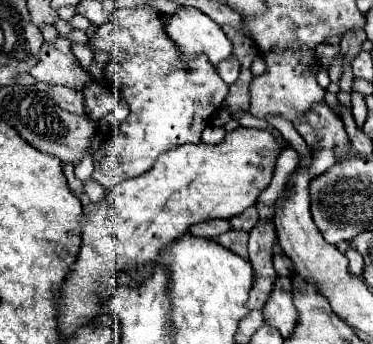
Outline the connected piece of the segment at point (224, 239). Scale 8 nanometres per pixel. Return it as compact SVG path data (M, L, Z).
M229 231L229 233L225 233L225 235L219 235L217 241L219 241L223 247L231 249L233 253L237 253L239 257L247 259L247 233L245 233L245 231Z

